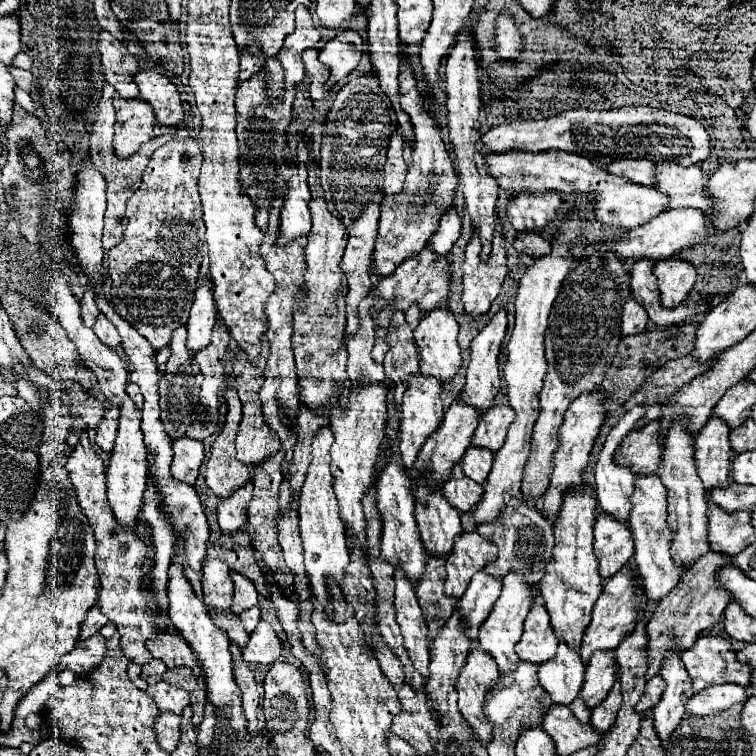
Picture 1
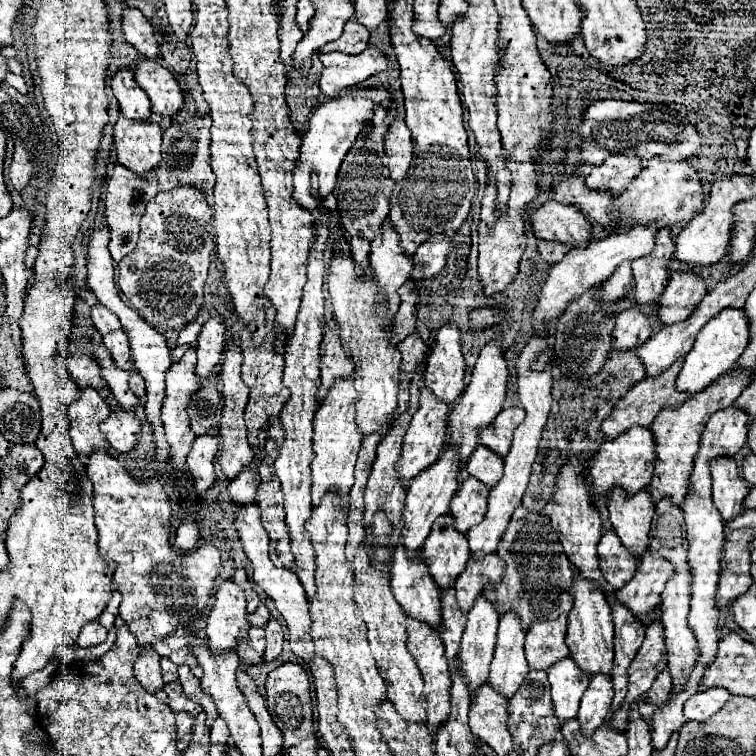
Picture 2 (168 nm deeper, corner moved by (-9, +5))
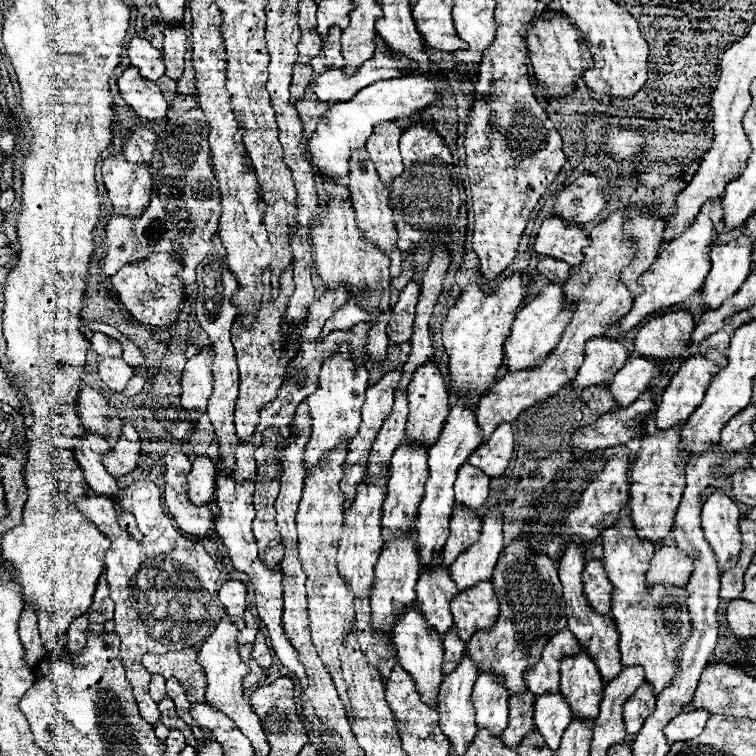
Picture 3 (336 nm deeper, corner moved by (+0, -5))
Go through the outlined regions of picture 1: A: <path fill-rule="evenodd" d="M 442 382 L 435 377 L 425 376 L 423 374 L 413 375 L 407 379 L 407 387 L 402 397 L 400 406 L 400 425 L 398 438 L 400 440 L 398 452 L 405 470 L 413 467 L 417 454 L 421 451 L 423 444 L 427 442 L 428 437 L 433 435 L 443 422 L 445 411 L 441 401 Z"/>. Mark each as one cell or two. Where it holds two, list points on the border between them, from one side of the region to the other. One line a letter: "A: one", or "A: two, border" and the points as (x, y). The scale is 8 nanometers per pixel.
A: one

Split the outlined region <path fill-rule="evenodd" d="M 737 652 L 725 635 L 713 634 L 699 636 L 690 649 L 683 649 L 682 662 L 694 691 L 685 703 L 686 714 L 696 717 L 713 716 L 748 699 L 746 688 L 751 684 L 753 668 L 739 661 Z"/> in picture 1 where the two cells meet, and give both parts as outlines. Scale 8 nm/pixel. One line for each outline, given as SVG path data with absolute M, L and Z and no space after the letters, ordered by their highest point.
M713 634L699 636L690 649L683 649L682 662L691 678L694 693L725 683L732 683L744 688L750 686L753 668L739 661L737 652L725 635L714 636Z
M725 683L694 693L685 703L685 711L696 717L713 716L746 699L746 688Z

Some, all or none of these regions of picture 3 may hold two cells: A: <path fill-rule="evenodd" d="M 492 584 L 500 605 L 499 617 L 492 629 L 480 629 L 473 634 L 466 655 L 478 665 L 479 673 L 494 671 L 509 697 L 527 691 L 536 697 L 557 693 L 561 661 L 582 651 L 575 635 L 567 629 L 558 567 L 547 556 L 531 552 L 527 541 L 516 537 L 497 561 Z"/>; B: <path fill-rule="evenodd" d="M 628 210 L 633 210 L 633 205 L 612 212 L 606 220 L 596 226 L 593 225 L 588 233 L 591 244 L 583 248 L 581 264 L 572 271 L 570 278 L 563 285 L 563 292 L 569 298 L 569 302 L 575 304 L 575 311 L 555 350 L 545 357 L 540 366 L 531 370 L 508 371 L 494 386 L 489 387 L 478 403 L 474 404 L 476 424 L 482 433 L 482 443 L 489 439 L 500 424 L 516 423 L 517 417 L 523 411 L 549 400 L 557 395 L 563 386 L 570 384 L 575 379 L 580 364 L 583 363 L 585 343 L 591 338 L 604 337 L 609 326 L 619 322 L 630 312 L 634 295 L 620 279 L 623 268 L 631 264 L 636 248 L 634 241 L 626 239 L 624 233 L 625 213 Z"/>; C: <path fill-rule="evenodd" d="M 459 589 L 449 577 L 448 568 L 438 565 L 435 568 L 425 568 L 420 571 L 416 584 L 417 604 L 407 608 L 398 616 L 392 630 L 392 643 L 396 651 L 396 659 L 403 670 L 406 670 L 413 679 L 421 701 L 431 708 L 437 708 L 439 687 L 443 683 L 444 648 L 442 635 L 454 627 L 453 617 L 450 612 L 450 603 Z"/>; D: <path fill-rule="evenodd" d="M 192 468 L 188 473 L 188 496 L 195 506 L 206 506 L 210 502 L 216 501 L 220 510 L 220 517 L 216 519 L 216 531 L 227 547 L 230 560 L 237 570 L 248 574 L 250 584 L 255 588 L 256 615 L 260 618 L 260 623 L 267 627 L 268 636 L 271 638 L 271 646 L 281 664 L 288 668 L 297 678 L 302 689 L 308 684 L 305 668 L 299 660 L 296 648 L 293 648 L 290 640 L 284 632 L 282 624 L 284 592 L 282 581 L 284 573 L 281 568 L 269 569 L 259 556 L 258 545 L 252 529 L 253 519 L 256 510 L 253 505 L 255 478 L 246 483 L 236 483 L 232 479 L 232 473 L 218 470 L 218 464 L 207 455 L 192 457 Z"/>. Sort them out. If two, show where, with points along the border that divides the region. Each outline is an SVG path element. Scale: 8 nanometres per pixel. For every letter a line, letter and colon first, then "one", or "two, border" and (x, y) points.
A: two, border (566, 629), (561, 629), (550, 639), (542, 648), (539, 659), (522, 676), (528, 690)
B: one
C: two, border (416, 604), (424, 619), (441, 635)
D: two, border (217, 469), (214, 492), (216, 500)

